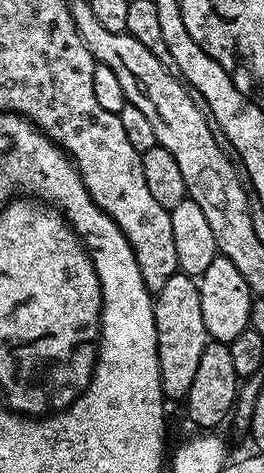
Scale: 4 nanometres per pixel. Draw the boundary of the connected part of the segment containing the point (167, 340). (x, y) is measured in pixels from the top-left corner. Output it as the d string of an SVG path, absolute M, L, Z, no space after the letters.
M177 273L156 291L154 298L154 319L156 320L156 340L158 341L158 359L160 360L160 384L167 399L185 399L192 388L192 379L196 377L196 368L208 335L204 328L204 312L200 312L200 292L198 282L189 274Z

